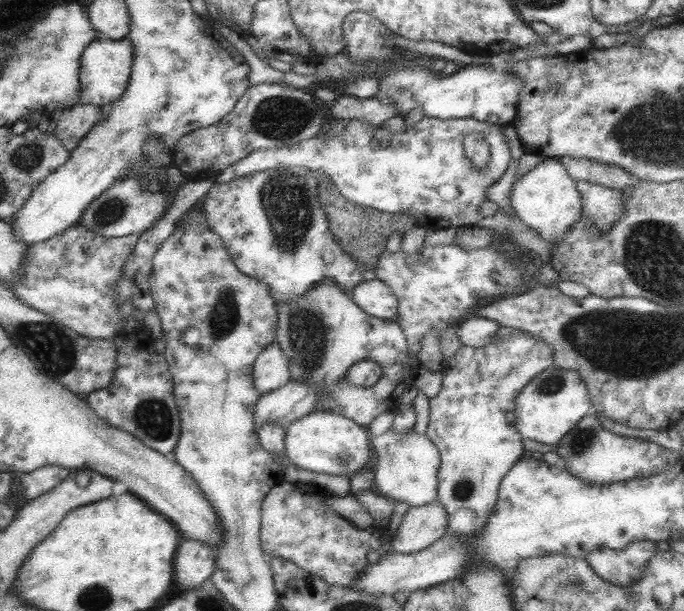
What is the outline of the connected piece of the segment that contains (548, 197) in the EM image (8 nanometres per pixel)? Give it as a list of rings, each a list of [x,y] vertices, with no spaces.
[[[544,158],[537,163],[529,172],[526,172],[521,178],[515,179],[508,195],[510,210],[513,214],[533,232],[539,235],[539,238],[549,242],[552,245],[560,242],[565,233],[570,229],[573,223],[580,218],[581,203],[579,191],[576,189],[574,181],[564,169],[564,166],[557,158]]]

